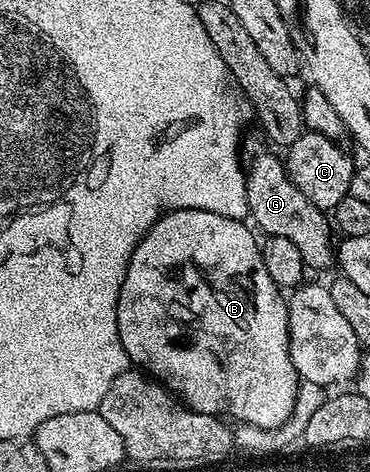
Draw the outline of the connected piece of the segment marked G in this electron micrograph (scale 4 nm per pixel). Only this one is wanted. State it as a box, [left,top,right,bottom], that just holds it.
[246,153,336,270]

